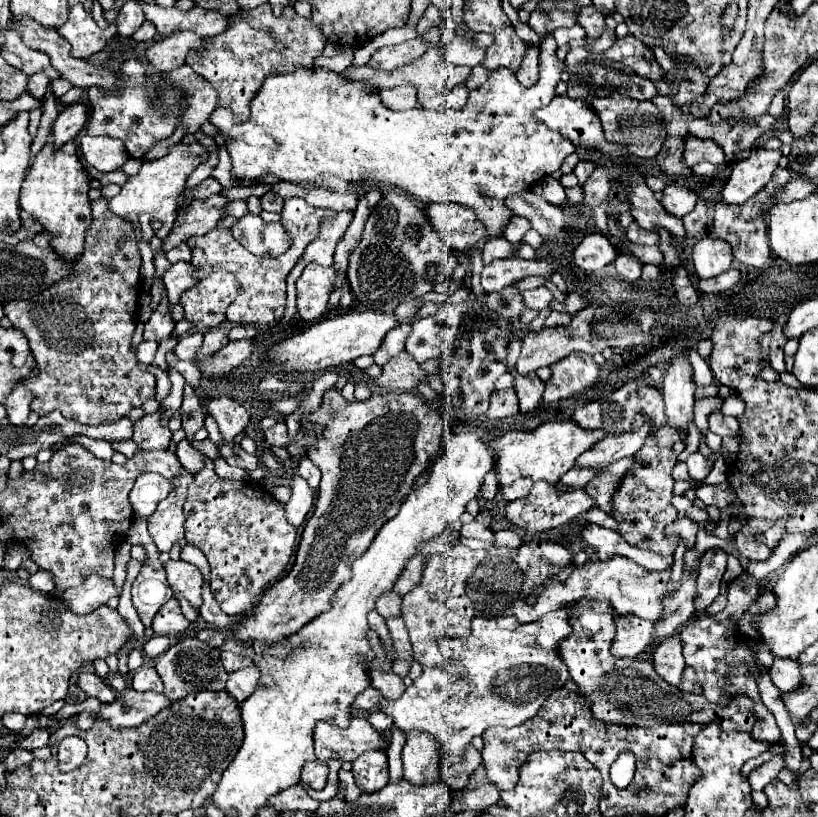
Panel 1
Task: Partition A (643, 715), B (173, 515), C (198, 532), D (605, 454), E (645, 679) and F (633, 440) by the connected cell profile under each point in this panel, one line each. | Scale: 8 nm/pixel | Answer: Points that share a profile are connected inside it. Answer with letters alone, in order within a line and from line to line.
A E
B
C
D F

